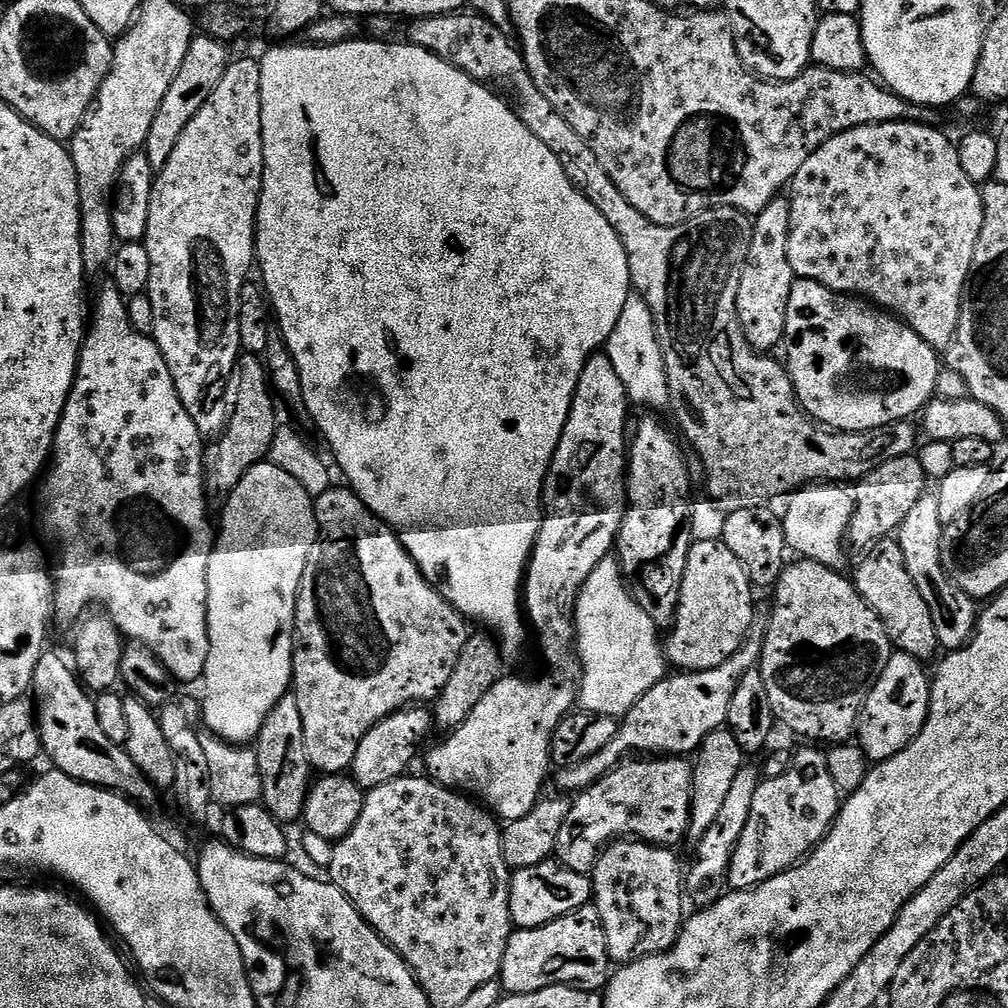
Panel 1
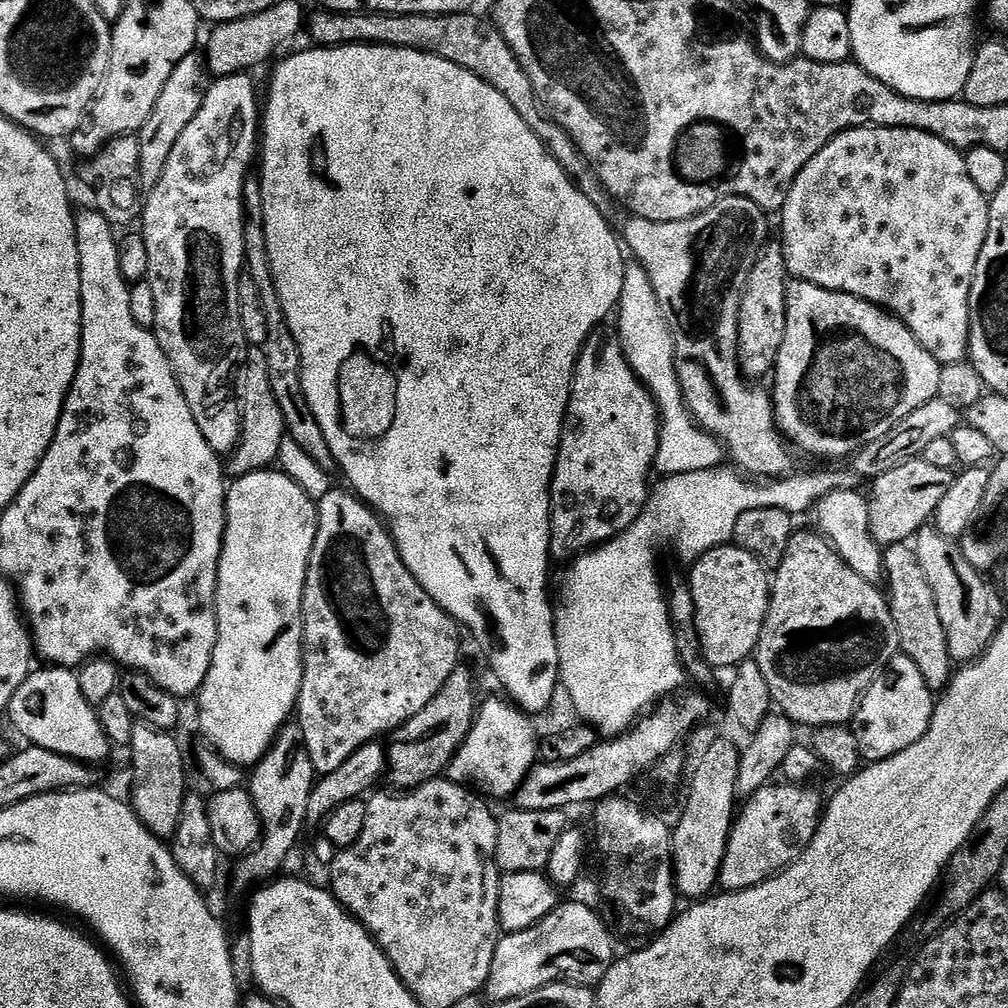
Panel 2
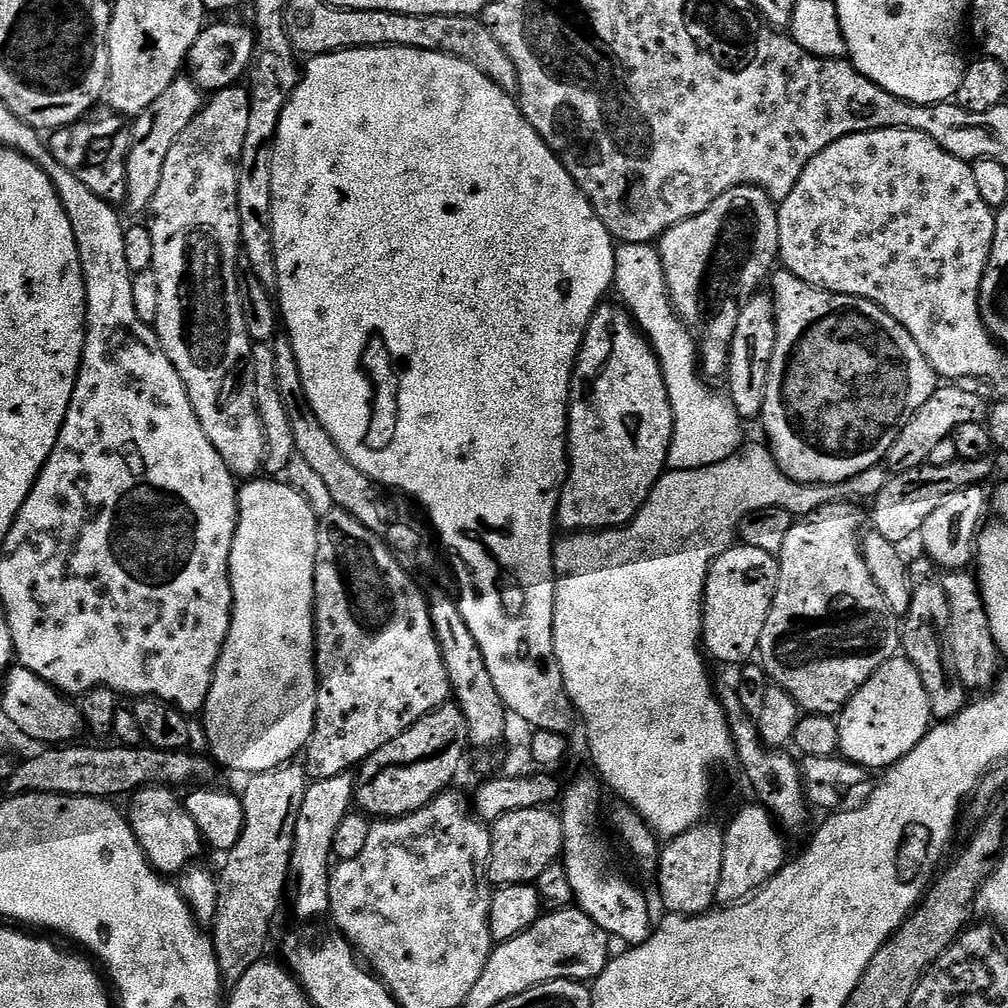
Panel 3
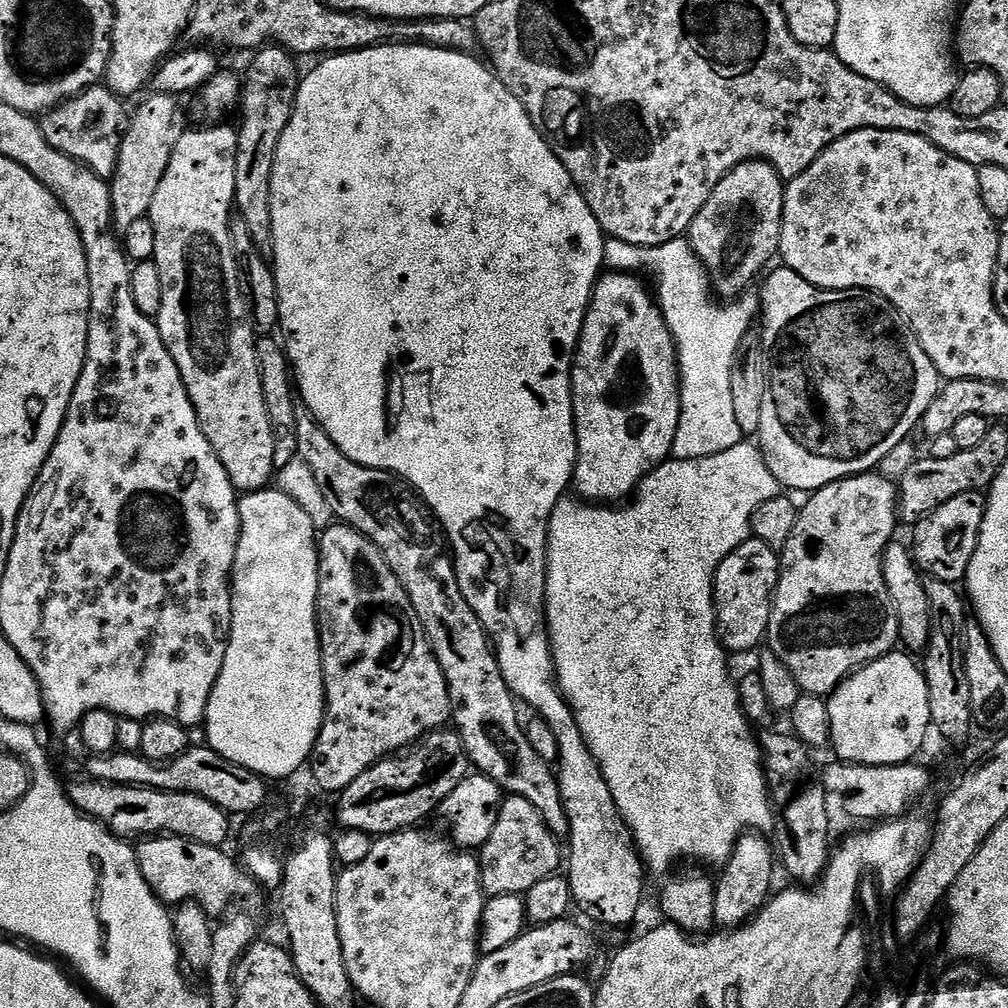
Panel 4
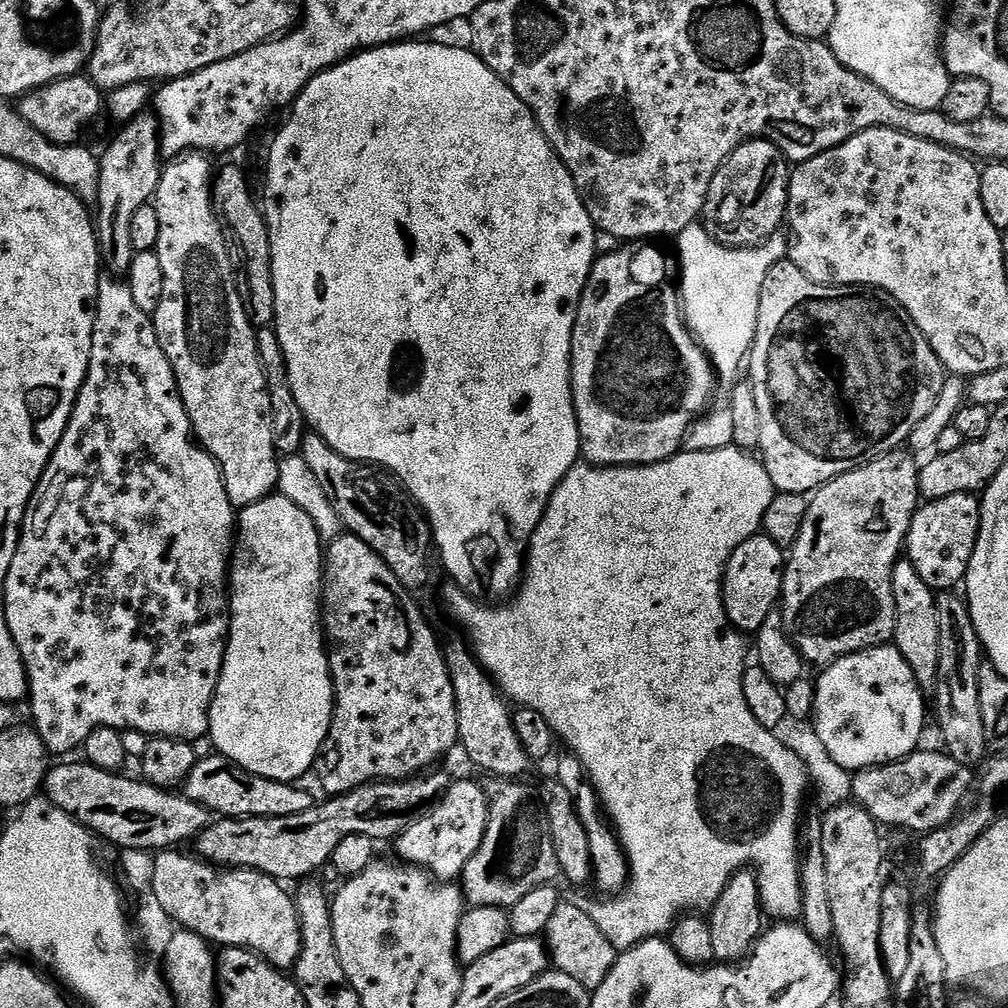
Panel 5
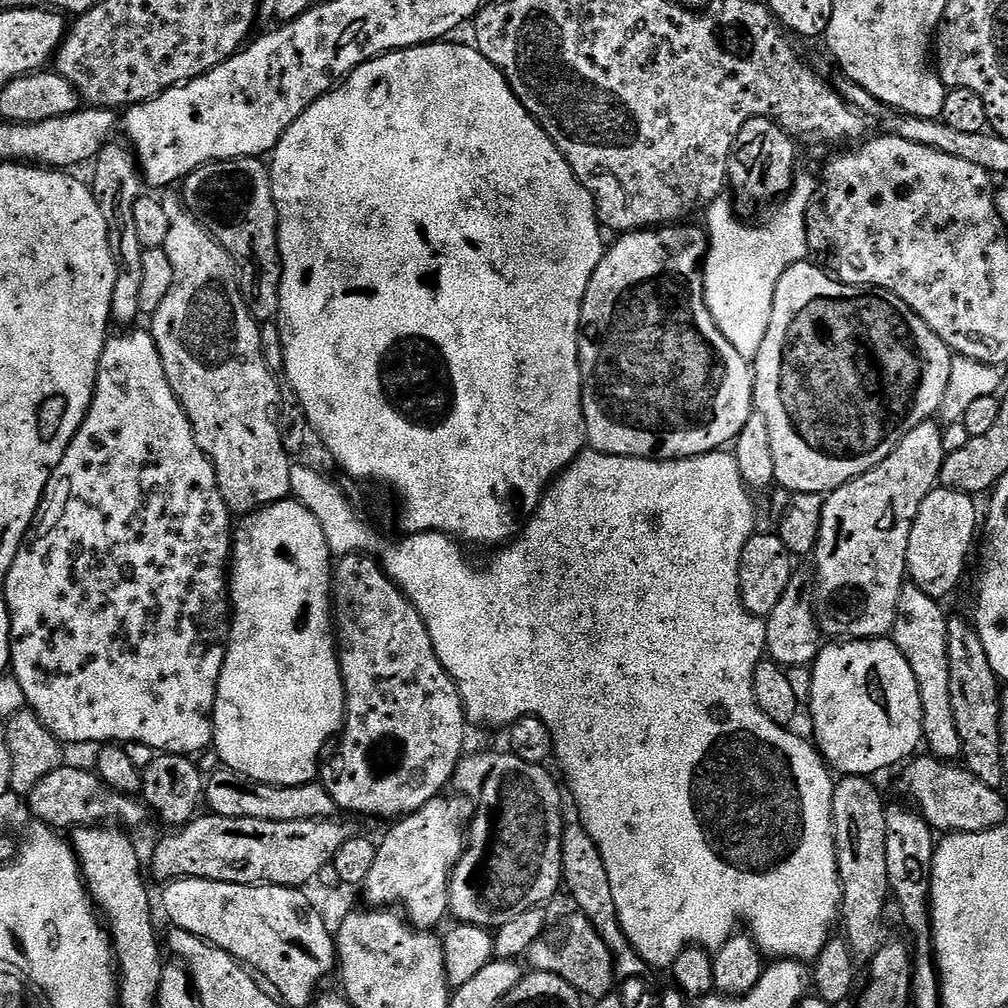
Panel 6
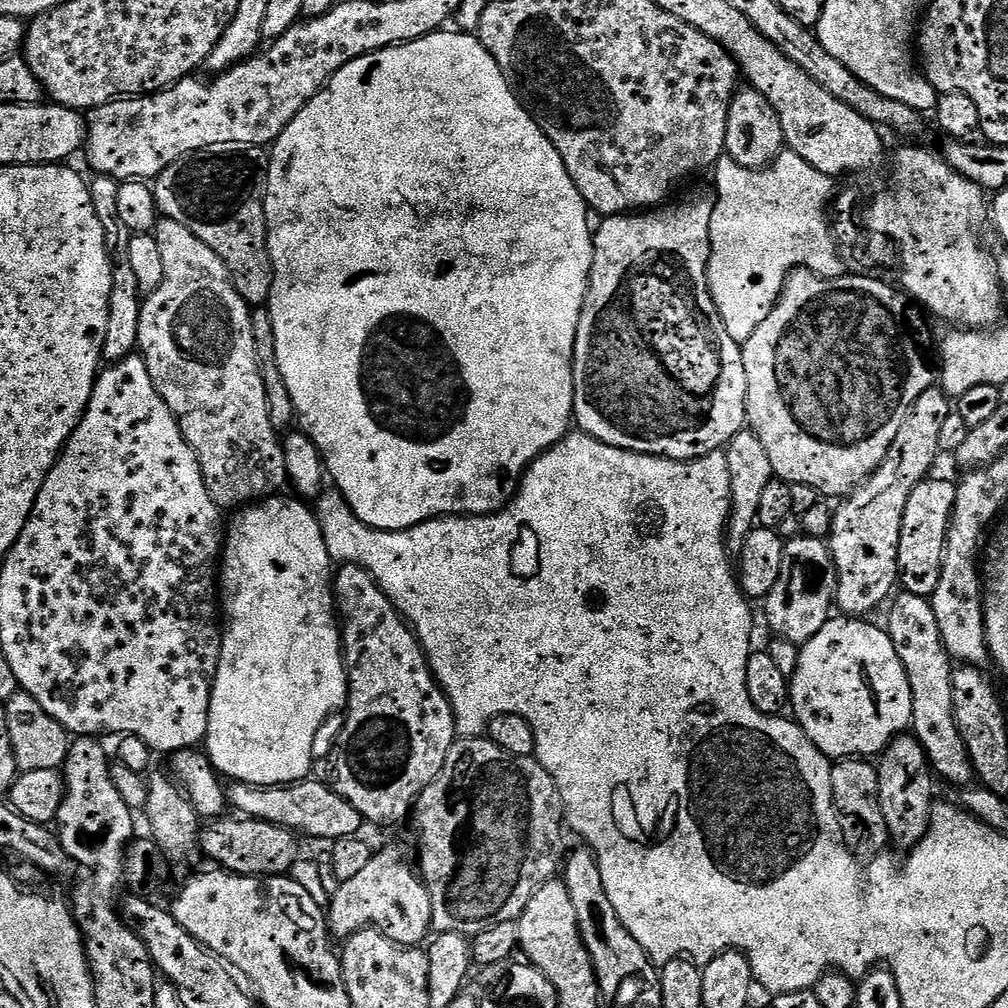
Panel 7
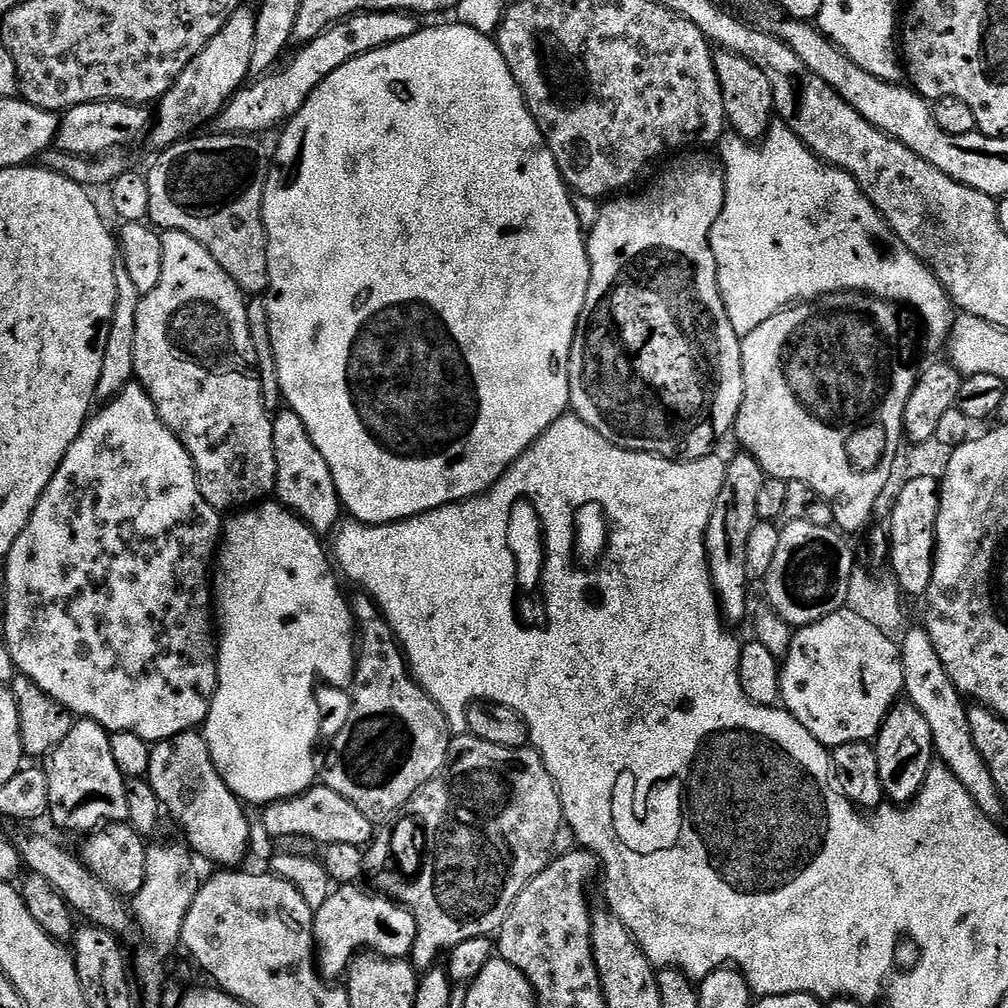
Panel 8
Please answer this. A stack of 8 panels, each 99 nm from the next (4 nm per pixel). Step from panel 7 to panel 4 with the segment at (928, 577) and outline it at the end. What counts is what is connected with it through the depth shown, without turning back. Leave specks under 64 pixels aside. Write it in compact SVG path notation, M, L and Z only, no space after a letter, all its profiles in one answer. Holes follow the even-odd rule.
M967 492L950 498L942 506L915 521L916 533L910 539L910 548L921 571L933 580L959 585L968 575L970 558L978 546L978 538L984 521L984 492Z

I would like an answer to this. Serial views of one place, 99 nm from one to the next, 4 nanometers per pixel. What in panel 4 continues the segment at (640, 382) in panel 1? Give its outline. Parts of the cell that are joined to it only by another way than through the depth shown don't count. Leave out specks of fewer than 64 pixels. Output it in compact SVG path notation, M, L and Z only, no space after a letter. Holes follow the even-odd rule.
M684 238L653 248L605 239L604 268L627 274L652 271L656 279L654 296L676 343L676 362L680 365L680 421L674 434L671 459L710 458L738 446L742 442L742 433L738 418L734 418L732 371L738 346L753 327L752 319L755 316L757 319L757 297L748 294L739 302L717 302L710 291L710 277L704 263Z

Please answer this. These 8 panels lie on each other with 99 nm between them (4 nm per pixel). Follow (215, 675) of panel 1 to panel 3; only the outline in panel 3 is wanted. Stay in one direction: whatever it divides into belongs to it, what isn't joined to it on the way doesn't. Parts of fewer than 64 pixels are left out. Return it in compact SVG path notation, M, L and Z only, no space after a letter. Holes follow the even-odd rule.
M252 478L248 484L239 489L240 517L236 523L234 534L234 546L230 554L228 570L232 577L232 625L228 631L228 637L224 643L222 654L216 663L216 673L212 679L212 685L208 691L208 697L204 703L202 723L204 732L208 735L207 751L211 759L217 765L225 764L236 772L243 774L255 774L281 768L283 764L293 763L296 756L305 751L310 734L314 730L316 721L316 617L314 615L314 566L316 565L316 526L318 517L312 507L302 498L297 488L293 488L287 482L281 482L276 478Z

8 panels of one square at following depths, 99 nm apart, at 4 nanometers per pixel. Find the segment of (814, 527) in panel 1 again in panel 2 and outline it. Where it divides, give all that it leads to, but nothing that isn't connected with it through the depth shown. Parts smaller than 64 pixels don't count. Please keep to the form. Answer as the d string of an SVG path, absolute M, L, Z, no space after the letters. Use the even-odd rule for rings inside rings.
M851 488L840 490L834 494L826 494L816 503L814 517L816 516L815 527L821 536L832 545L832 548L854 570L866 578L866 582L880 586L884 584L884 553L881 544L872 537L870 530L870 510L863 491Z

